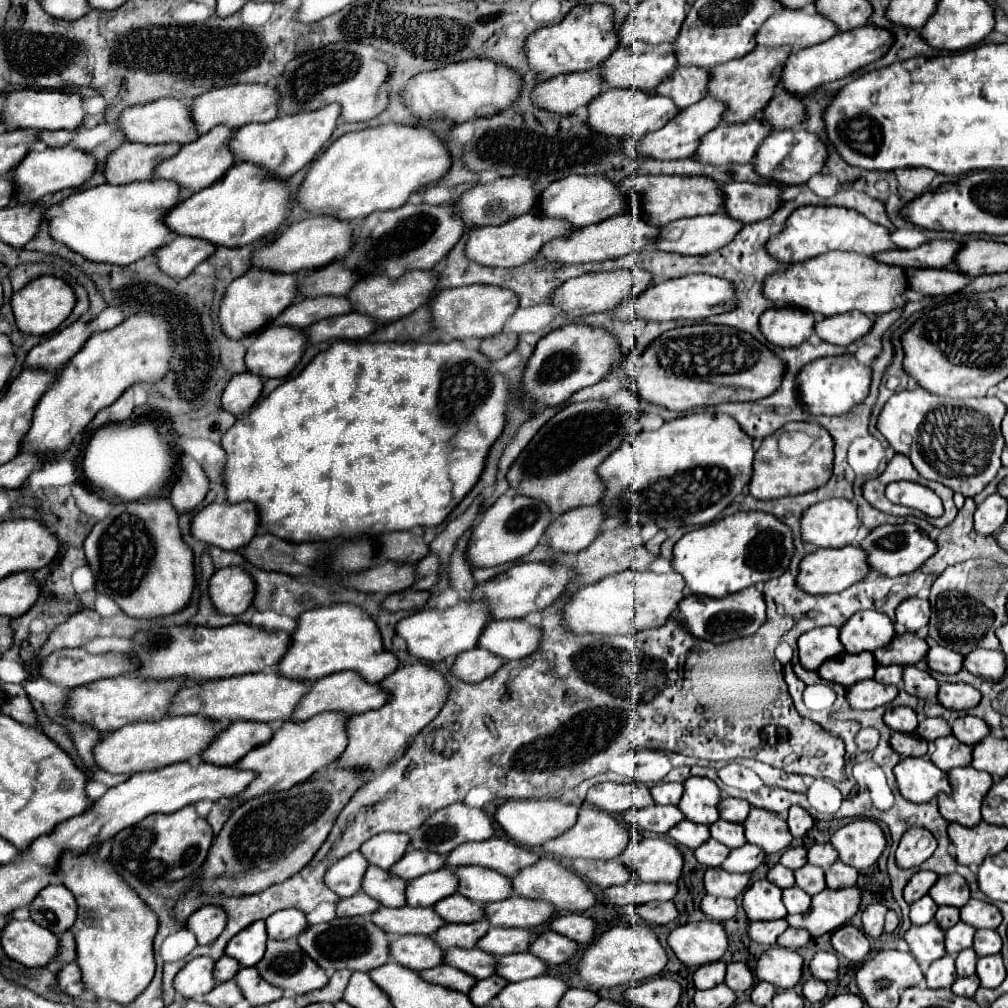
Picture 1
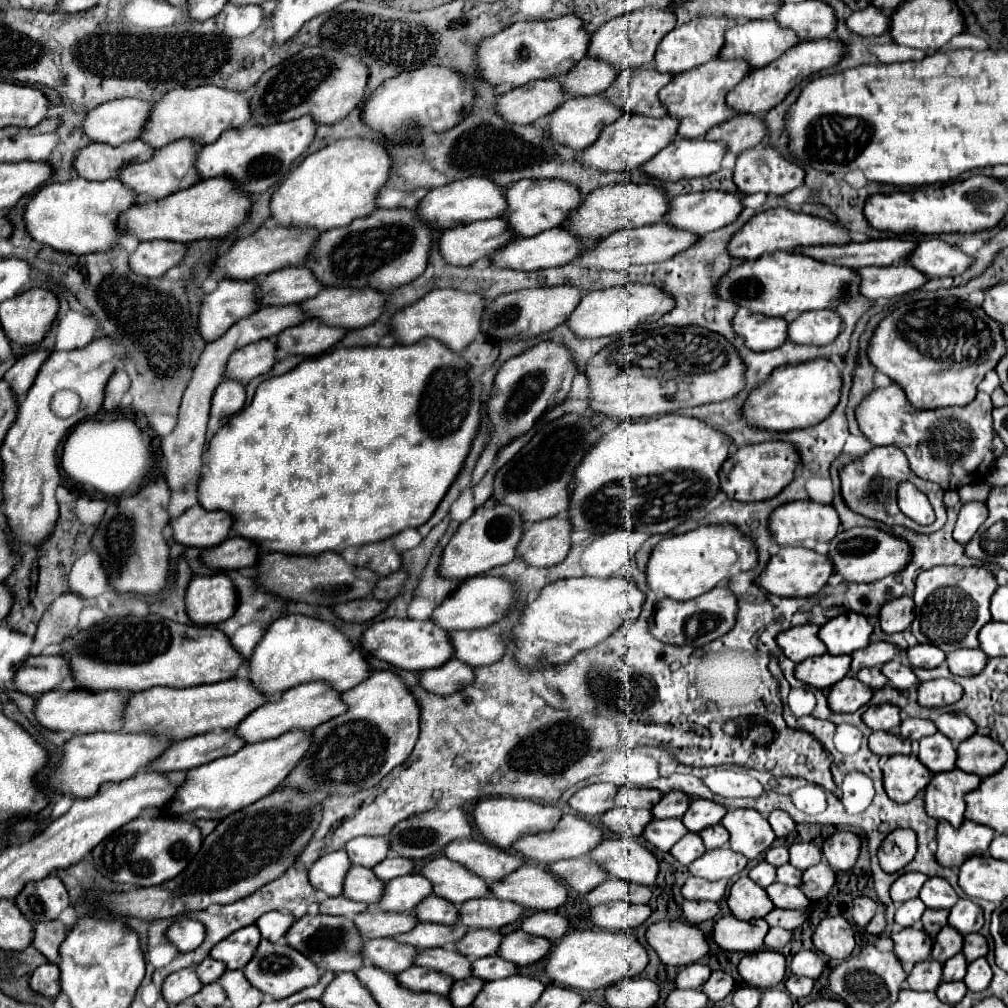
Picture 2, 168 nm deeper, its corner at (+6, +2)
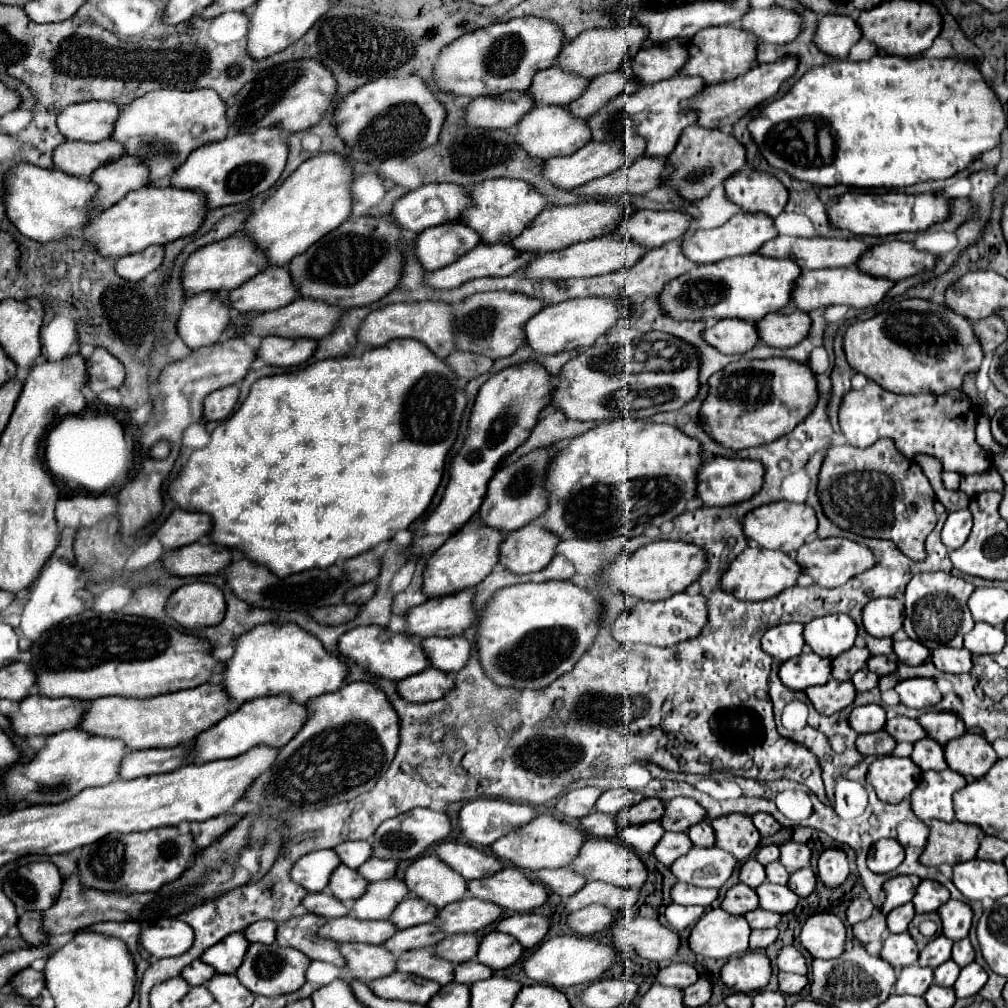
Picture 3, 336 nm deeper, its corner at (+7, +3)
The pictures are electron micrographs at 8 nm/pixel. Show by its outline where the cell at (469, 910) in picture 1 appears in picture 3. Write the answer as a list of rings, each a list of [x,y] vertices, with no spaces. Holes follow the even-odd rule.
[[[410,897],[406,901],[402,901],[396,911],[392,913],[392,923],[398,929],[408,929],[414,925],[422,925],[422,923],[432,923],[438,915],[438,909],[430,903],[426,903],[420,897]]]

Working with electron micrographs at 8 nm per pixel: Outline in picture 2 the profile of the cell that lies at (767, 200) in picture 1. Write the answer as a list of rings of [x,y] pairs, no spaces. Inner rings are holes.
[[[707,190],[673,198],[669,202],[667,214],[663,216],[663,222],[677,230],[689,230],[695,236],[703,236],[731,224],[739,212],[739,194]]]

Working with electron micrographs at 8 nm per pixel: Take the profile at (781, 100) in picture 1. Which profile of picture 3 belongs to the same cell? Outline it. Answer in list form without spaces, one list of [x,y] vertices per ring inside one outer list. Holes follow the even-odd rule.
[[[690,125],[684,129],[676,149],[668,157],[674,171],[666,177],[664,185],[674,187],[686,201],[704,199],[714,187],[724,183],[726,177],[740,171],[746,165],[746,147],[732,135],[720,129],[704,129],[700,125]]]

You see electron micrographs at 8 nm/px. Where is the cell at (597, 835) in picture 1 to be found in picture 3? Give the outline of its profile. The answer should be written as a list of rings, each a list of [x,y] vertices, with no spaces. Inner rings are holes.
[[[542,813],[536,817],[536,821],[524,825],[524,829],[516,829],[506,837],[502,837],[500,841],[496,841],[496,845],[492,845],[492,851],[498,859],[508,859],[514,865],[528,871],[540,871],[540,869],[556,869],[570,865],[584,841],[586,841],[584,831],[556,819],[554,815]]]

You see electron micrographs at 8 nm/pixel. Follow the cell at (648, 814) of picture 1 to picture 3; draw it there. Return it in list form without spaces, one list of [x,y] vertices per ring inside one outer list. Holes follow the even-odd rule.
[[[594,811],[580,821],[580,829],[592,837],[616,837],[620,831],[618,829],[618,815]]]

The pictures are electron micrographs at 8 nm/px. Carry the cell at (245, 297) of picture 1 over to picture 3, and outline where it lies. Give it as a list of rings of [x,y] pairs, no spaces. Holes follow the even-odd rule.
[[[204,291],[192,295],[186,299],[178,319],[178,333],[182,341],[190,349],[214,345],[232,319],[230,311],[232,303],[228,301],[228,291]]]

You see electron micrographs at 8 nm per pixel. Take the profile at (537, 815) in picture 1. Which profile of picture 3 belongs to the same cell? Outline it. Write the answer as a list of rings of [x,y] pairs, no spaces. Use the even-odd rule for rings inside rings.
[[[474,799],[462,807],[458,817],[458,827],[468,839],[468,843],[476,847],[490,847],[494,841],[498,841],[506,833],[520,829],[522,825],[530,823],[536,817],[538,817],[538,811],[524,803],[510,803],[506,799]]]

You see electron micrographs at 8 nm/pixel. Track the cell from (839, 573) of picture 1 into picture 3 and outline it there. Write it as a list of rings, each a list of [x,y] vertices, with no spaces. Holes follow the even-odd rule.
[[[750,545],[736,561],[732,561],[730,569],[724,573],[722,589],[732,591],[742,601],[764,601],[782,593],[788,587],[794,587],[800,575],[804,575],[804,567],[796,559],[792,559],[788,553]]]

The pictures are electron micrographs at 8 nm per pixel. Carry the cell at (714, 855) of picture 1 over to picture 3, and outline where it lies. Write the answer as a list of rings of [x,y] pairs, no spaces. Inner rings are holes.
[[[666,833],[660,839],[660,845],[656,845],[654,855],[660,863],[670,867],[678,857],[688,853],[690,849],[692,849],[692,841],[688,839],[686,833]]]

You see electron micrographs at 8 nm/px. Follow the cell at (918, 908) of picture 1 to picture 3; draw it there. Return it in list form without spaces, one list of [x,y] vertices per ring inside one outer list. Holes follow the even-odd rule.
[[[906,903],[906,905],[896,907],[894,911],[890,911],[890,913],[886,915],[888,929],[890,929],[892,933],[908,931],[908,925],[910,925],[910,921],[912,921],[914,915],[916,915],[916,911],[914,911],[914,905],[912,905],[912,903]]]

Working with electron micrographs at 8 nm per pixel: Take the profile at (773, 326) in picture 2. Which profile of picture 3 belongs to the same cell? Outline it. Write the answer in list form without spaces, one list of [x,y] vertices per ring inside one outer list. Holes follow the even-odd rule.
[[[720,319],[714,327],[704,331],[704,339],[726,355],[748,353],[760,343],[756,323],[740,319]]]

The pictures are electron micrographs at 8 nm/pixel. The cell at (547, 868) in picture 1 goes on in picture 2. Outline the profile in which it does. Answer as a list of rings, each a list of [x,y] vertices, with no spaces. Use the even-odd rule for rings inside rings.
[[[523,864],[513,874],[505,876],[501,882],[491,882],[489,890],[495,898],[517,902],[529,910],[555,910],[567,900],[567,888],[559,880],[555,880],[553,874],[549,874],[549,870],[537,864]]]

